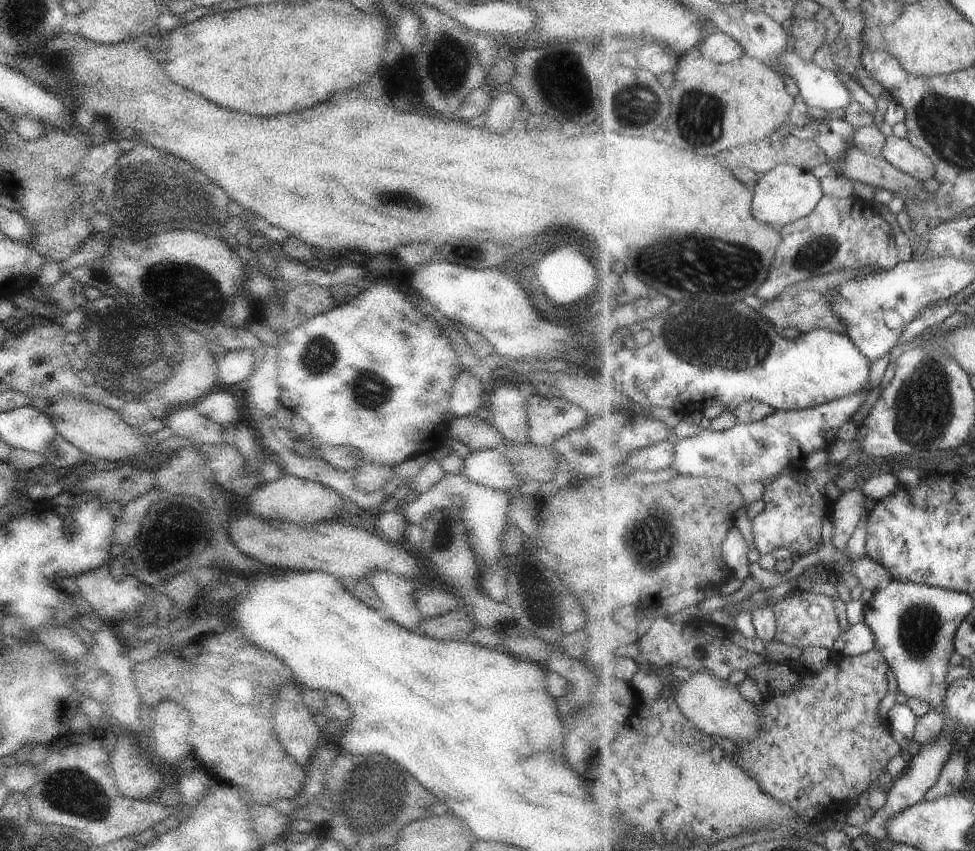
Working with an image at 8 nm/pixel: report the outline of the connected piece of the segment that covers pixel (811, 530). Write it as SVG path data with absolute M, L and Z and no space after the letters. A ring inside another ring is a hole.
M830 465L823 470L810 472L804 484L798 484L793 471L783 473L772 485L767 486L767 510L753 520L755 548L761 554L772 554L776 548L792 549L796 556L816 552L822 546L822 526L831 517L833 502L826 495L826 484L842 475L844 468Z

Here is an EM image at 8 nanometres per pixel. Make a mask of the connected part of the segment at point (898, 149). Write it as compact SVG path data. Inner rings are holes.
M895 134L887 141L883 158L922 182L935 178L937 172L935 162L923 149L915 146L909 138L901 138Z

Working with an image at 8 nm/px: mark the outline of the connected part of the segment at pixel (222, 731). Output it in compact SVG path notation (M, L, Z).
M236 628L236 630L226 630L222 632L222 634L200 634L199 637L200 638L195 637L192 638L192 640L186 640L186 642L182 642L182 644L177 647L170 647L167 641L165 650L162 650L162 652L157 651L154 658L146 660L146 662L135 664L132 668L133 680L135 681L135 686L141 699L141 707L156 709L163 701L168 700L175 701L189 713L191 721L189 742L193 747L193 753L199 761L199 765L212 781L223 781L244 788L254 798L256 803L261 803L262 805L270 805L272 802L281 799L297 800L301 798L305 794L304 790L307 790L311 787L312 783L314 783L311 778L311 773L300 764L297 764L291 755L288 755L284 746L281 746L280 740L273 728L273 703L275 693L283 685L290 685L295 682L290 668L275 655L272 655L272 652L264 651L262 648L256 647L248 640L245 640L242 632L238 628Z

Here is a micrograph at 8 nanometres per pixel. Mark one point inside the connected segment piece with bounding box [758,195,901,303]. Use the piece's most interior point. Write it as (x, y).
(849, 232)

